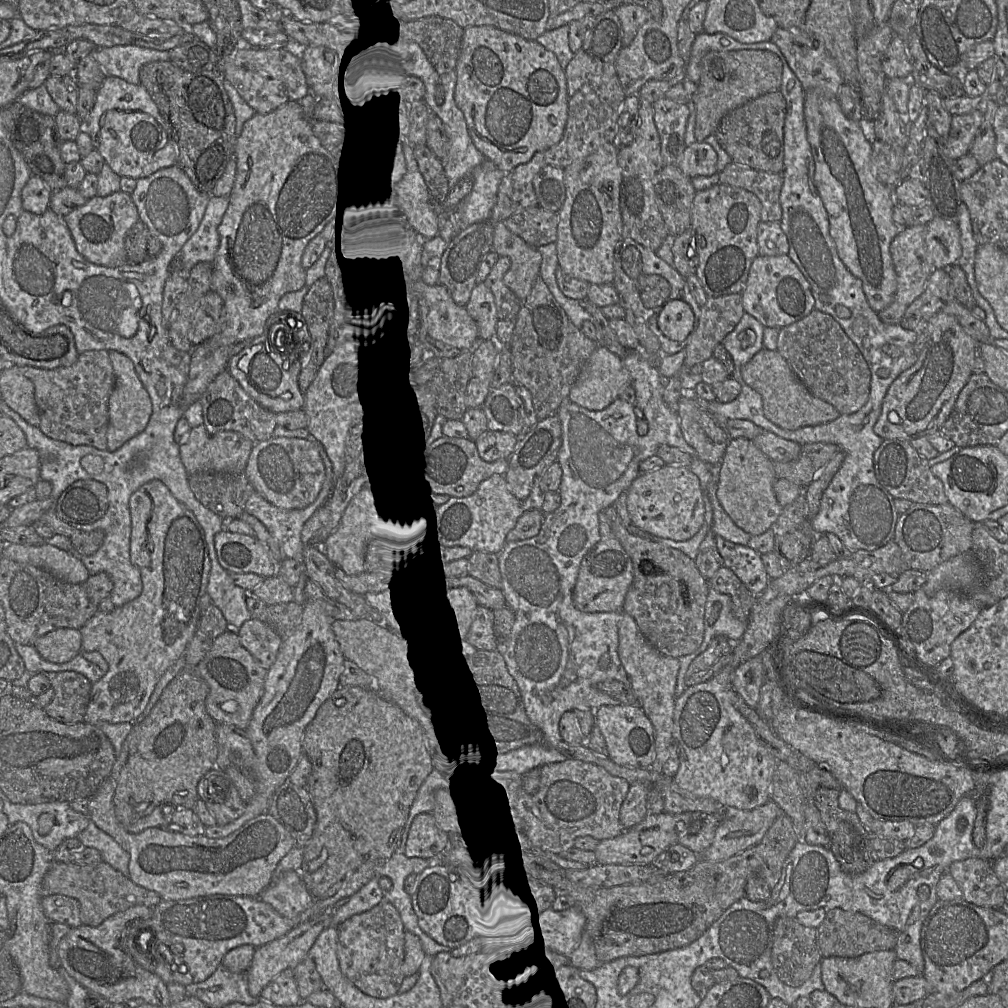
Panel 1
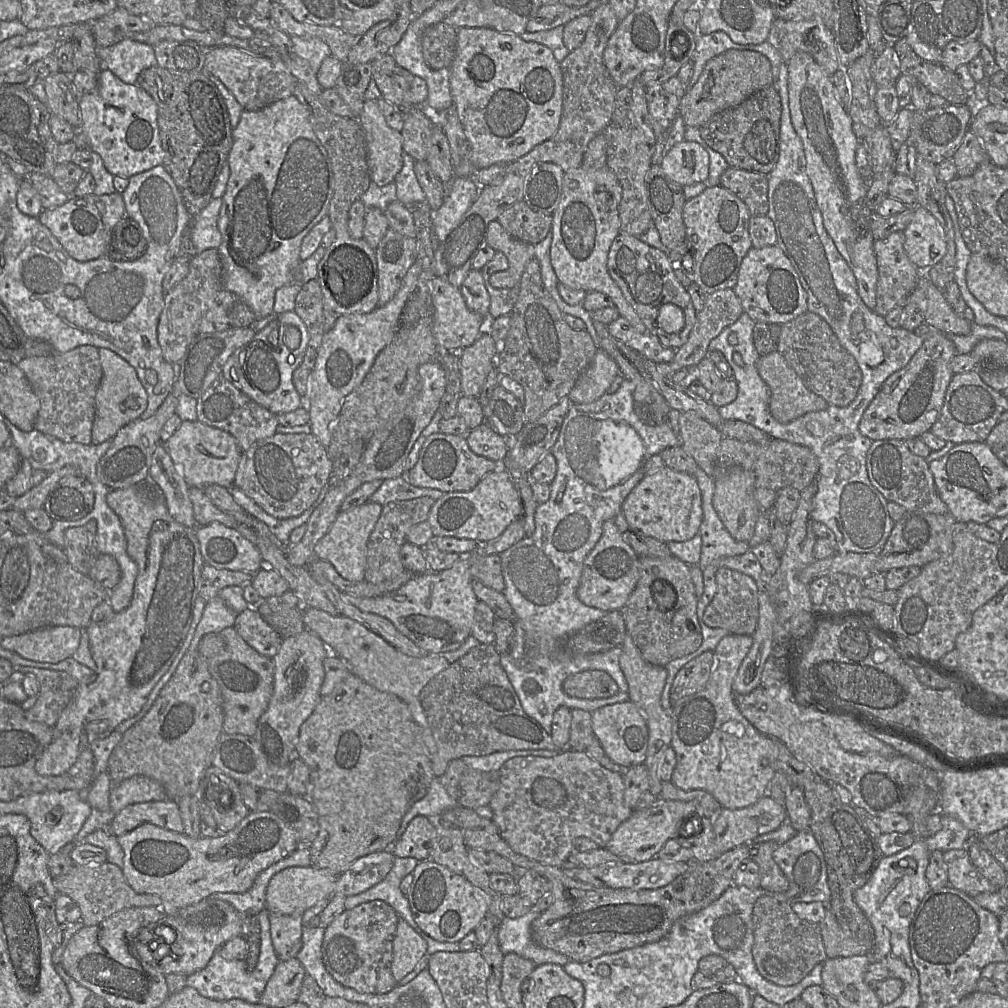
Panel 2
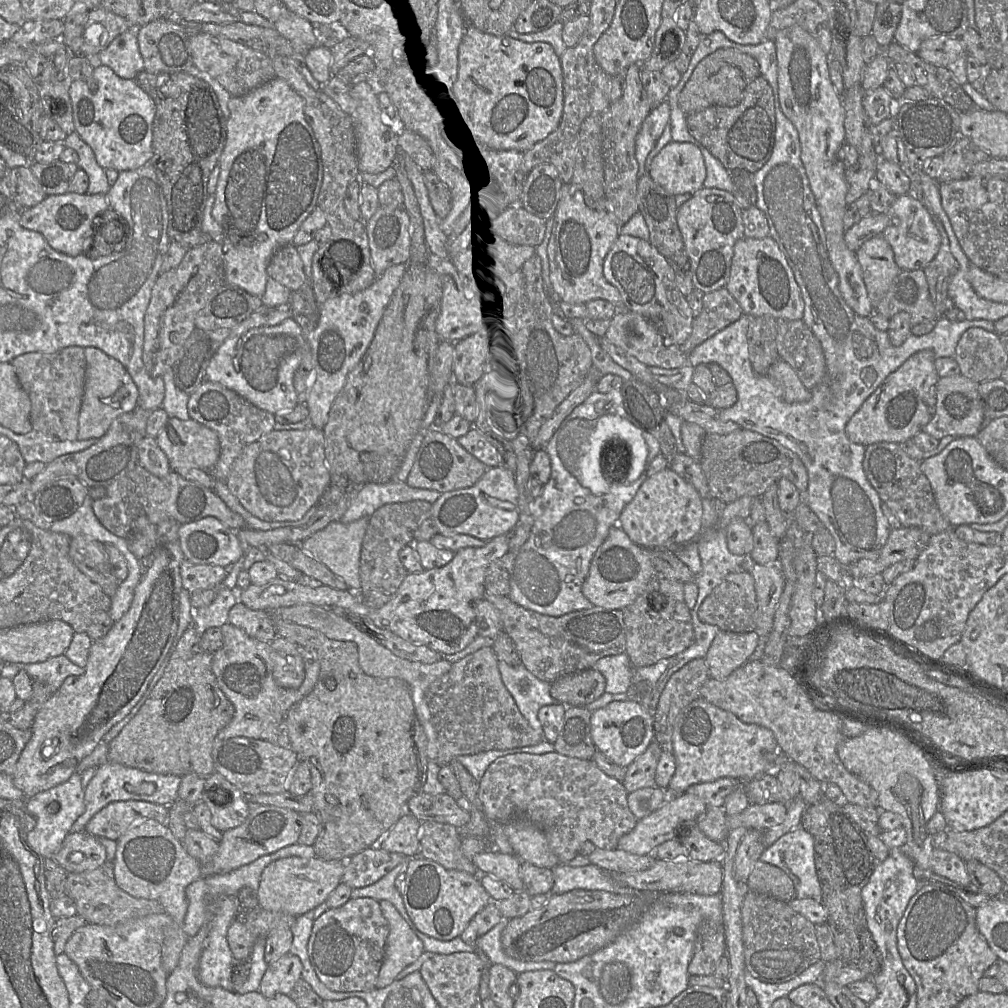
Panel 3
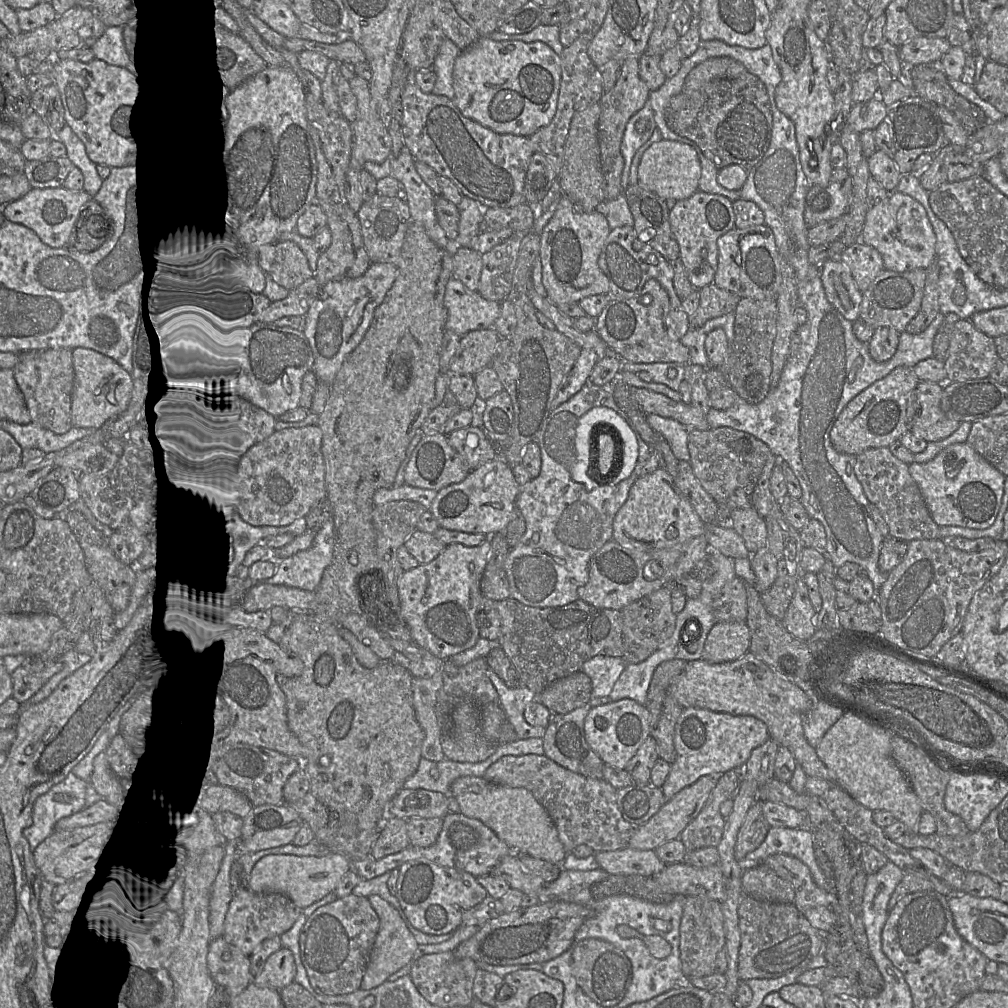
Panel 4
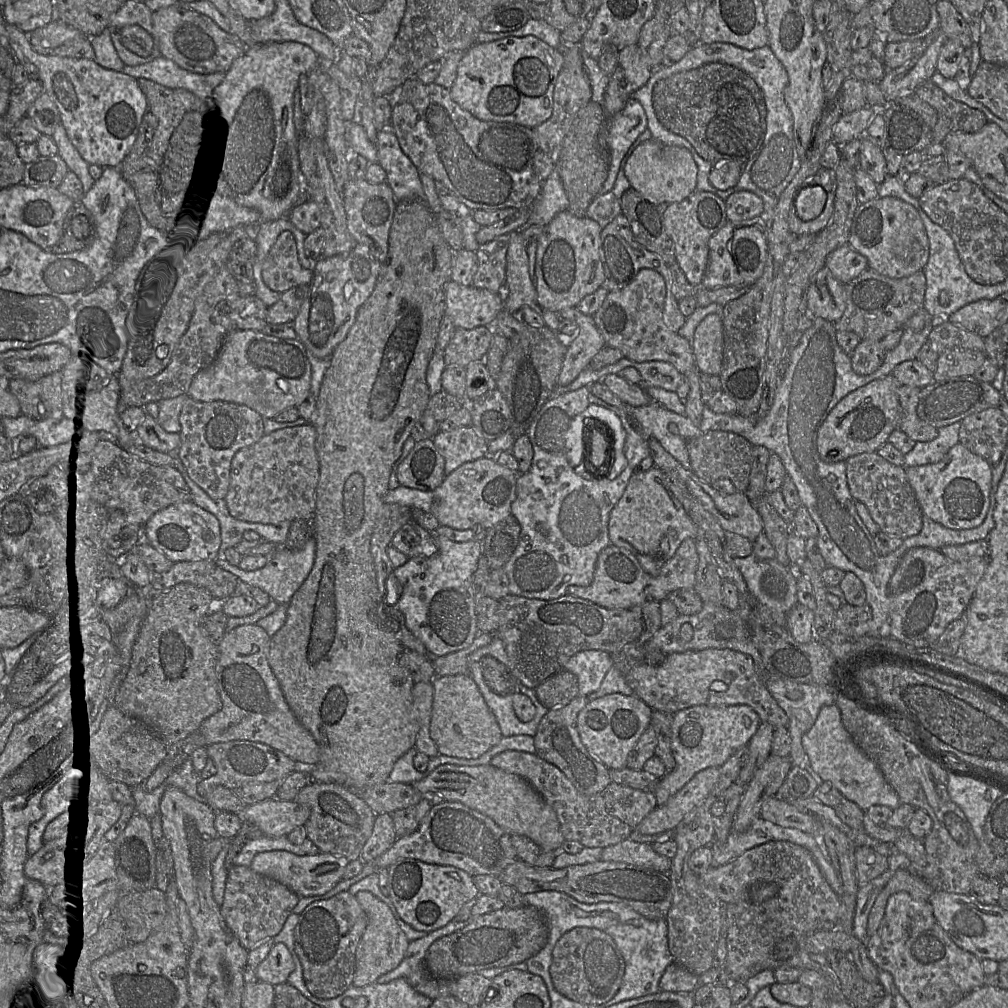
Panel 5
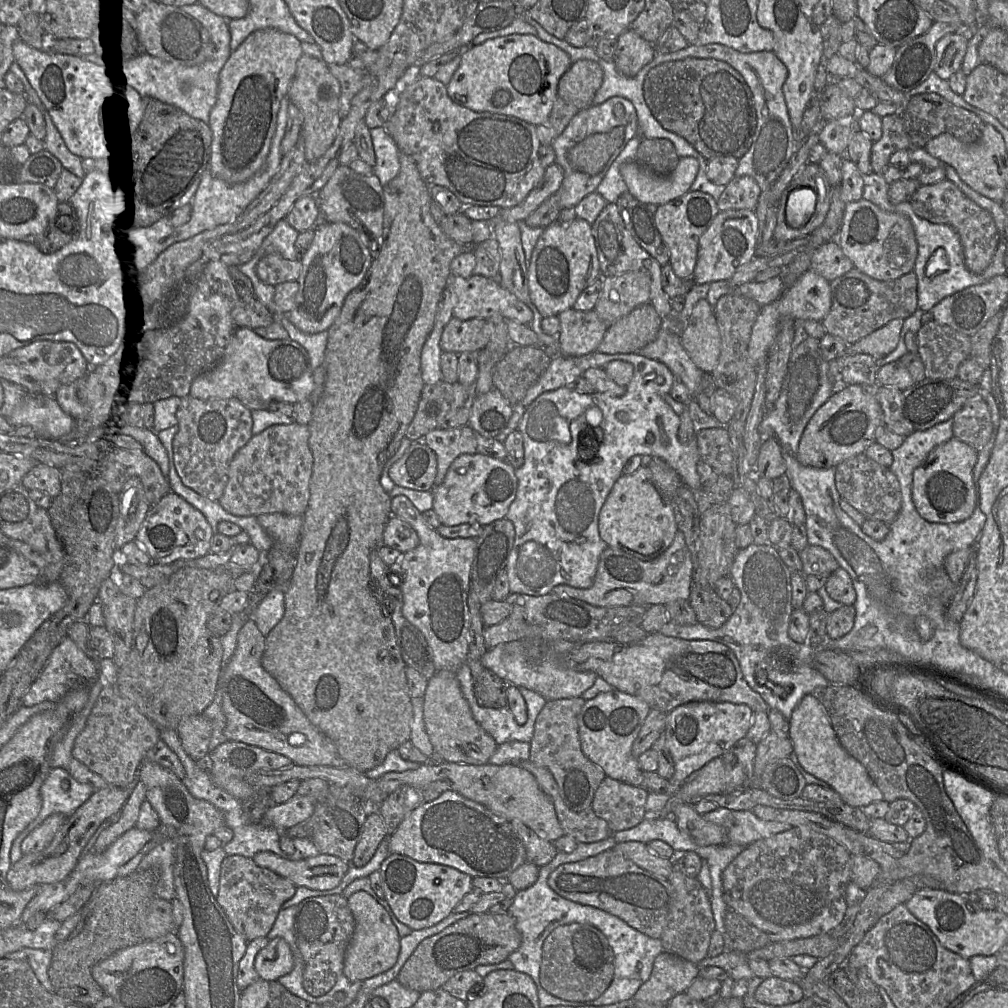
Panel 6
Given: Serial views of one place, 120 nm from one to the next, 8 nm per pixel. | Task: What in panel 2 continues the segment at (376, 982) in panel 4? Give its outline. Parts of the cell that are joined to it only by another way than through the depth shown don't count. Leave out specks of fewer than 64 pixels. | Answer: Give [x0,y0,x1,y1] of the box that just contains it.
[392,918,427,982]

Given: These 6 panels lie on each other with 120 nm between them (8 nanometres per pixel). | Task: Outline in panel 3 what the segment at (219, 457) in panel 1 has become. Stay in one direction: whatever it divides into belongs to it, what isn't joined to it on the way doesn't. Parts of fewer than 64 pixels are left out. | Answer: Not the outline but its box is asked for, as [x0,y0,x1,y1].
[155,418,220,472]

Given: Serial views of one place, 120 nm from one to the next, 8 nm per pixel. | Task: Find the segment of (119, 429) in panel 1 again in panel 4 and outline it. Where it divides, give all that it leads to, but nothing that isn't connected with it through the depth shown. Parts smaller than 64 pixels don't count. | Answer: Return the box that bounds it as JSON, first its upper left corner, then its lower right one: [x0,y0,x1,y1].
[71,348,133,430]

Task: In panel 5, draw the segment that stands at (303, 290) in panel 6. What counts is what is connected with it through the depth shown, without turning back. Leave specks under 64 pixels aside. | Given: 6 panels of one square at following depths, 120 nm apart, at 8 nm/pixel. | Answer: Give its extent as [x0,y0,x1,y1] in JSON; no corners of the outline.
[293,243,384,359]

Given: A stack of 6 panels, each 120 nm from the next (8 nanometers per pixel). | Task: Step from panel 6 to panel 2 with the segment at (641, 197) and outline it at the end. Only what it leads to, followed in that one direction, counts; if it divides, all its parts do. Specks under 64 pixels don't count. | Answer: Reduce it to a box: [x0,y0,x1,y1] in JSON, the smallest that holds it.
[660,140,709,187]

